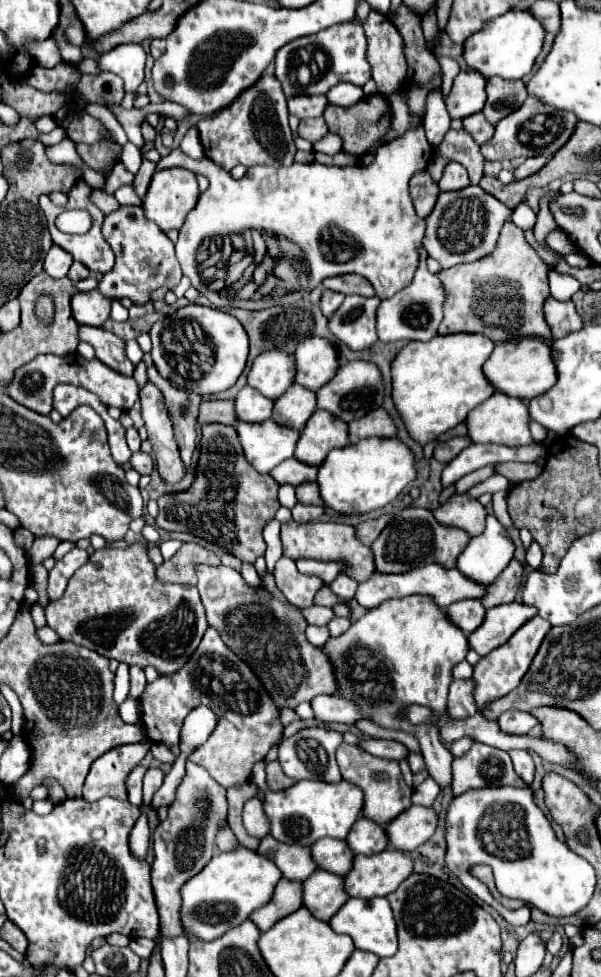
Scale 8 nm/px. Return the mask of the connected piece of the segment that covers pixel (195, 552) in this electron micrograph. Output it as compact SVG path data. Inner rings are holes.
M183 544L171 560L165 560L157 568L157 580L163 582L163 584L189 584L189 586L195 586L197 584L195 564L217 566L221 562L213 552L201 548L199 544Z

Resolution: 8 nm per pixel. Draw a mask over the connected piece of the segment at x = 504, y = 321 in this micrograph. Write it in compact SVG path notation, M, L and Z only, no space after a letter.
M507 220L497 248L491 254L437 272L445 288L445 318L439 326L439 334L483 334L495 344L527 336L553 340L543 316L543 302L549 298L549 270L551 268L525 240L523 230Z

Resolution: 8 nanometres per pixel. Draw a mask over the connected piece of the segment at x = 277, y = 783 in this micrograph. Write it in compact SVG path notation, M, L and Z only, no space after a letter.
M267 762L267 788L269 790L285 790L293 784L295 784L295 780L285 776L277 762Z

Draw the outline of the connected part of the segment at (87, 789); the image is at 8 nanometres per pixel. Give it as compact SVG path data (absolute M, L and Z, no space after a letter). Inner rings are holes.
M137 742L117 746L93 762L89 776L85 780L82 798L95 802L99 798L111 796L125 800L127 798L127 776L149 752L151 742Z

